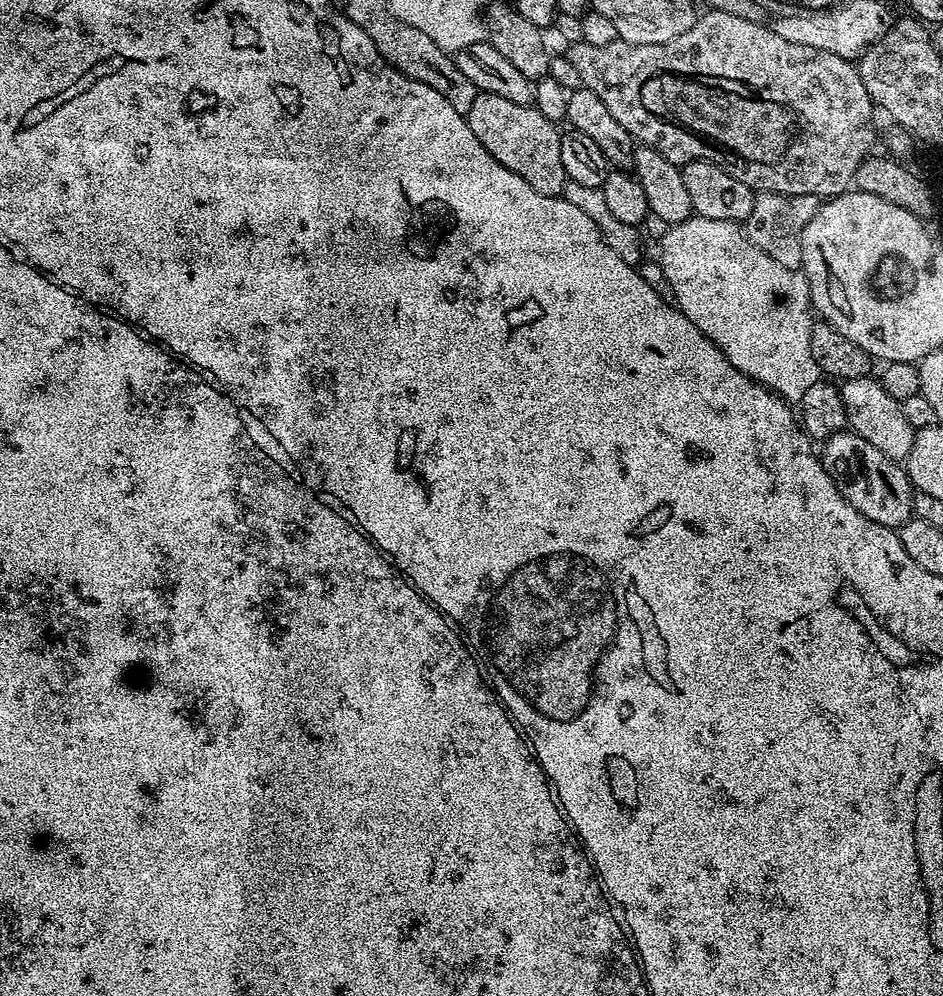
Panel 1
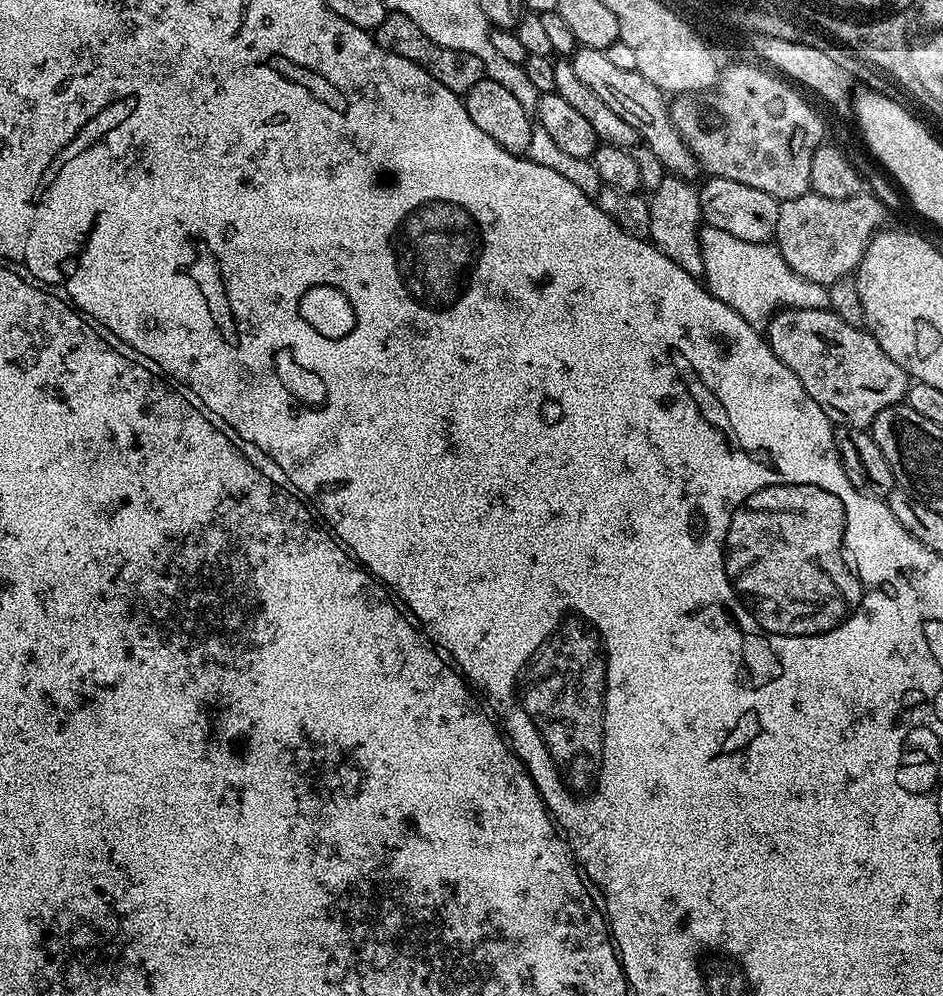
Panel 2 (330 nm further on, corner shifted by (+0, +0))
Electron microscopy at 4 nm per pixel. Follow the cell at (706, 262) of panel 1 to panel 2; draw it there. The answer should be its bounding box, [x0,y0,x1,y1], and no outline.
[699,226,828,326]

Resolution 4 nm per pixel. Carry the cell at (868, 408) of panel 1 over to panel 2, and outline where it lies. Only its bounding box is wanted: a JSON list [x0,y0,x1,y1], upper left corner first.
[771,308,910,429]

